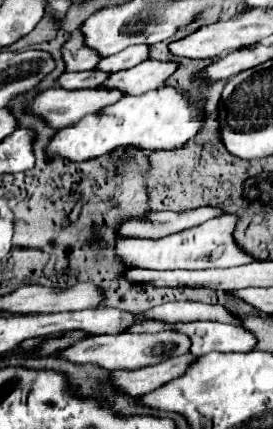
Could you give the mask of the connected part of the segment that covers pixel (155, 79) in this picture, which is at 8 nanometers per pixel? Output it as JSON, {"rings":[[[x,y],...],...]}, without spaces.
{"rings":[[[145,60],[129,70],[121,70],[111,74],[103,88],[123,88],[125,94],[143,94],[147,90],[159,88],[175,70],[177,62],[161,62],[161,60]]]}

